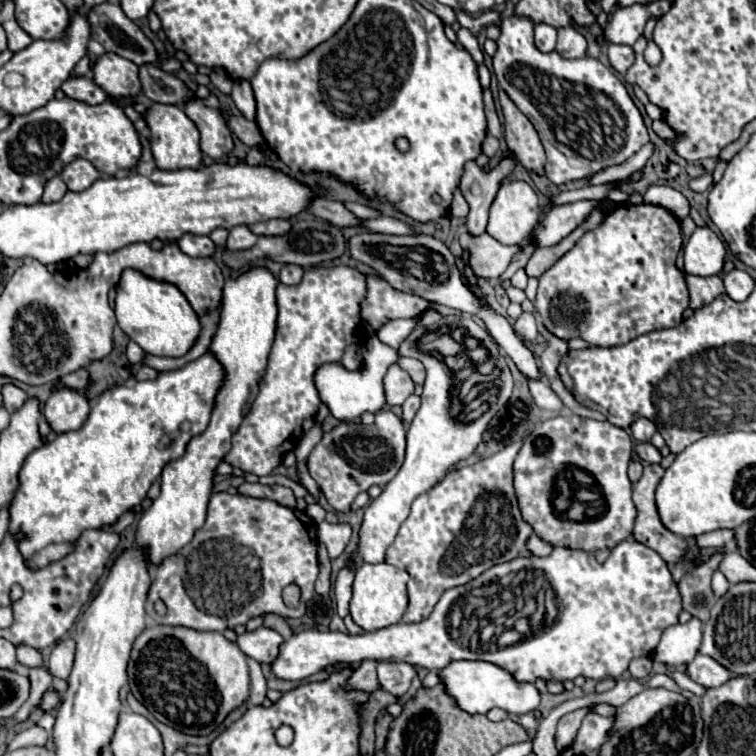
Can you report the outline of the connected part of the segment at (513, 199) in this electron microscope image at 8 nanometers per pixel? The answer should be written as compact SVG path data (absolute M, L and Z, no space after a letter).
M526 182L502 184L486 232L500 244L522 244L538 224L538 196Z

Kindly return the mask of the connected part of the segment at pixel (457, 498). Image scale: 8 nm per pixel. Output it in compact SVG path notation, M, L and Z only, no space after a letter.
M520 442L506 446L494 456L484 458L472 466L452 470L434 488L430 488L430 492L414 500L410 516L404 520L396 540L386 550L386 562L410 574L408 582L410 604L402 618L406 624L426 620L426 616L430 616L430 612L434 610L434 604L440 600L442 592L446 592L448 588L462 586L480 576L490 566L516 558L524 548L526 538L532 534L532 528L522 520L516 504L516 494L512 488L512 462L518 450Z

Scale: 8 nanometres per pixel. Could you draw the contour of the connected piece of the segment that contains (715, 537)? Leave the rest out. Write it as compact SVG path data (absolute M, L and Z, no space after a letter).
M714 530L714 532L708 532L708 534L702 534L696 538L696 546L698 548L724 548L728 544L732 544L734 540L734 530Z

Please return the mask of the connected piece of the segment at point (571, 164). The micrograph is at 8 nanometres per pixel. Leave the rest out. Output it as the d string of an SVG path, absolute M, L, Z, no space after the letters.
M518 16L502 18L500 38L496 40L496 46L498 50L494 54L494 72L498 76L500 88L506 90L506 94L514 100L514 104L530 118L530 122L538 130L548 156L548 164L544 166L544 172L554 184L580 180L608 166L620 164L648 142L648 130L642 122L636 104L632 102L624 84L612 74L610 68L600 64L600 60L588 56L578 60L566 60L560 58L558 52L542 54L534 46L532 20Z

